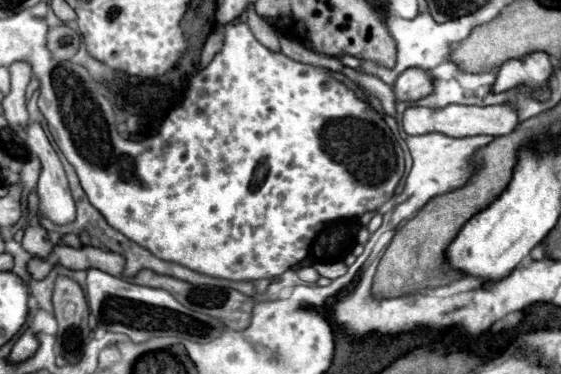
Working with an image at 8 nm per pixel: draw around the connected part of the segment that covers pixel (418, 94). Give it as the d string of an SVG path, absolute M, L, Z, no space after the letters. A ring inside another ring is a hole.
M409 68L395 80L393 92L399 102L415 102L433 92L433 82L425 70Z

